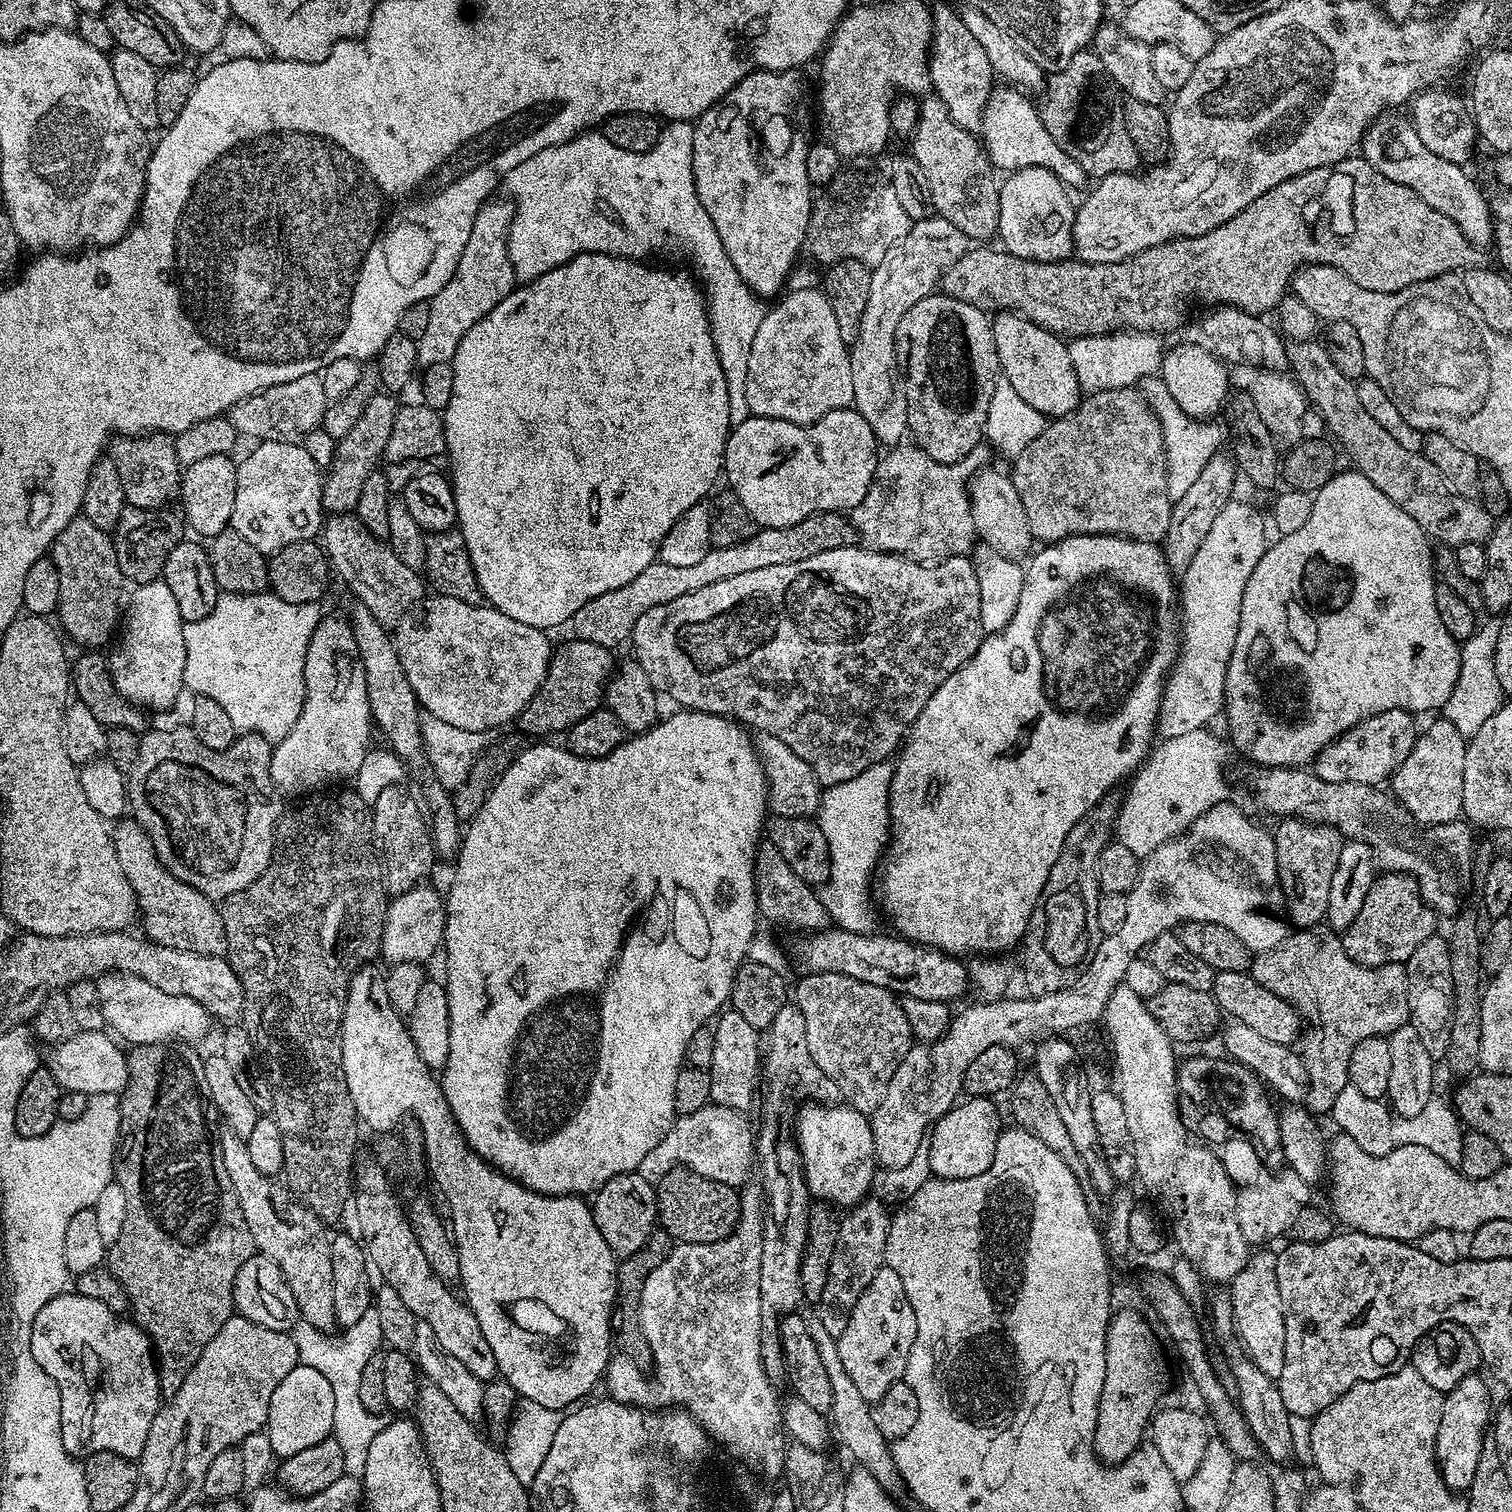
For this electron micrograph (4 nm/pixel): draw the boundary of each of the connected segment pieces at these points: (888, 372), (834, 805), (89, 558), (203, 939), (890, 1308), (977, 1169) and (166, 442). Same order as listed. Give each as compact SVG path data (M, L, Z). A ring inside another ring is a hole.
M933 214L915 221L909 232L886 250L886 258L872 268L870 298L866 298L866 310L862 310L858 338L850 345L850 370L854 378L853 405L862 418L870 422L870 430L874 430L881 445L899 445L903 441L900 439L909 435L908 399L904 393L901 365L896 365L896 331L900 320L910 306L937 291L944 269L958 262L969 247L968 237L954 226L954 222L946 222L946 218Z
M888 762L875 764L874 766L870 766L866 770L862 770L862 774L854 774L854 778L850 778L846 782L838 782L837 784L827 785L827 787L825 787L820 794L820 810L818 813L818 823L820 829L822 830L822 834L826 838L826 842L828 843L828 881L824 883L823 886L819 889L818 895L820 901L822 902L822 906L828 912L829 921L831 921L831 923L835 925L835 927L846 930L847 932L871 933L873 929L875 929L872 928L876 924L876 912L874 909L872 909L872 900L874 904L874 873L877 871L878 865L881 863L882 857L890 843L890 825L892 823L892 819L890 818L890 814L888 813L888 791L890 790L890 786L892 785L892 769L893 765Z
M81 514L70 522L70 526L66 526L66 530L62 530L62 534L58 534L51 546L50 555L58 566L58 576L62 578L58 617L60 616L63 635L69 641L72 639L74 643L81 644L81 649L103 649L102 646L111 638L112 631L113 636L117 631L118 621L122 616L120 587L125 587L126 584L118 566L113 537L98 530L94 522Z
M135 818L116 820L111 834L114 850L118 850L118 862L122 870L126 870L126 878L136 895L138 916L142 924L144 920L143 935L153 944L170 946L183 952L224 956L228 943L219 907L207 900L201 892L194 890L194 886L170 874L167 866L160 863L156 847L150 842L146 830Z
M890 1267L880 1268L870 1281L870 1286L862 1290L862 1298L854 1302L846 1330L842 1330L836 1341L842 1366L846 1366L846 1374L850 1374L862 1398L870 1402L878 1401L882 1394L886 1394L886 1390L890 1390L890 1386L894 1386L894 1382L904 1379L910 1346L914 1346L917 1330L914 1306L910 1306L910 1298L906 1298L902 1278L898 1278L898 1274Z
M968 1096L953 1104L951 1110L934 1121L926 1140L926 1167L935 1179L974 1178L990 1170L990 1162L994 1162L994 1150L998 1150L998 1138L1002 1131L996 1103L995 1099L986 1096Z
M150 432L139 438L113 439L110 458L114 466L118 466L124 499L131 507L162 508L171 505L171 500L175 501L179 497L182 466L178 462L176 441L169 433Z

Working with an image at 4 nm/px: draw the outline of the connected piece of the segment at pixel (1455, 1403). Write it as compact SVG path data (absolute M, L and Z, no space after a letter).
M1473 1374L1462 1378L1444 1396L1442 1422L1438 1422L1436 1439L1436 1463L1440 1466L1440 1477L1453 1490L1466 1490L1474 1482L1474 1470L1478 1470L1478 1454L1482 1454L1486 1433L1494 1416L1494 1404L1488 1401L1488 1384Z

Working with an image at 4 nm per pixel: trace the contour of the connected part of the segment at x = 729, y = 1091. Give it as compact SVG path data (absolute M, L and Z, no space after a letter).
M734 1010L725 1011L716 1022L712 1028L714 1058L712 1065L706 1069L710 1074L711 1103L724 1104L737 1112L747 1113L756 1096L756 1082L762 1078L761 1029L750 1026L750 1022L746 1022L746 1018Z

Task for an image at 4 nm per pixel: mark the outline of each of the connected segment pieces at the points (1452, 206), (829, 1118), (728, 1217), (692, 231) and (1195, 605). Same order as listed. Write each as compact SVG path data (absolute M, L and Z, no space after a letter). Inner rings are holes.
M1384 114L1373 120L1372 125L1365 132L1362 141L1364 159L1370 162L1370 166L1374 166L1382 174L1386 174L1386 178L1390 178L1390 182L1410 186L1410 190L1414 190L1414 194L1418 194L1418 198L1422 198L1422 202L1426 202L1426 206L1434 206L1434 210L1438 210L1438 214L1446 214L1446 218L1453 220L1458 226L1458 230L1462 230L1462 234L1466 234L1466 238L1470 243L1477 246L1483 246L1483 244L1488 243L1491 245L1494 240L1494 221L1492 212L1488 209L1486 192L1483 192L1464 173L1465 169L1461 165L1446 162L1446 158L1438 158L1438 154L1430 154L1429 148L1422 146L1422 138L1418 138L1415 128L1405 126L1400 132L1400 120L1392 115L1396 114Z
M812 1102L801 1107L799 1112L795 1117L797 1136L796 1140L794 1136L794 1144L804 1165L809 1193L817 1201L832 1206L841 1204L844 1210L851 1209L871 1193L868 1191L872 1188L876 1172L878 1176L874 1134L869 1117L840 1102L827 1106Z
M683 1166L675 1167L661 1178L660 1184L658 1180L655 1185L659 1227L669 1232L676 1244L709 1244L729 1239L736 1231L737 1222L740 1221L740 1192L733 1185L702 1178L702 1174L692 1172Z
M686 120L665 123L657 144L645 153L631 153L614 146L614 142L607 140L600 130L581 132L565 144L538 150L534 158L526 158L526 162L514 166L502 181L503 187L508 187L507 195L514 205L512 224L508 227L508 253L520 282L536 280L583 252L639 261L648 258L644 256L651 252L673 248L684 256L692 256L692 264L696 267L694 276L702 285L702 296L708 309L708 324L718 350L718 362L722 362L722 374L726 374L726 390L730 390L730 422L735 426L746 422L750 415L746 406L750 346L754 346L754 334L758 334L758 326L762 326L766 304L742 282L738 270L734 270L734 262L730 262L730 254L726 254L726 246L722 246L722 238L718 238L718 230L714 230L714 222L710 222L710 214L706 214L706 206L698 202L692 173L693 154L694 127Z
M1229 502L1218 514L1218 518L1214 518L1214 526L1210 526L1206 538L1202 538L1202 546L1198 546L1198 554L1194 554L1194 562L1190 562L1190 566L1182 573L1182 580L1178 588L1178 604L1182 609L1182 647L1180 655L1164 685L1164 697L1160 700L1160 718L1158 721L1158 732L1163 739L1178 738L1181 734L1190 734L1194 730L1204 728L1211 722L1215 716L1219 717L1224 711L1224 691L1226 690L1226 670L1230 666L1230 654L1234 650L1234 638L1238 638L1238 622L1242 618L1242 594L1246 594L1246 582L1250 582L1250 574L1254 570L1254 566L1258 566L1258 562L1262 558L1266 547L1266 539L1264 540L1264 520L1260 517L1260 512L1256 508L1251 508L1248 504L1236 504L1237 502Z

